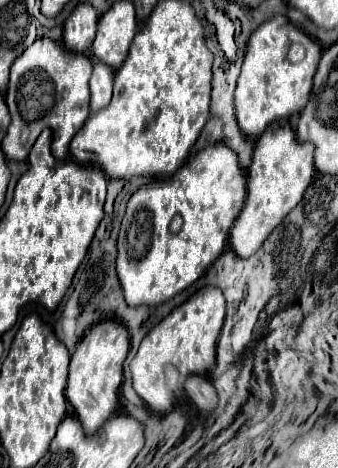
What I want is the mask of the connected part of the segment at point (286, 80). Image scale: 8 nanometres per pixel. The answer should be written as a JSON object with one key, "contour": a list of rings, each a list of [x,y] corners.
{"contour":[[[274,16],[260,24],[248,40],[234,96],[240,132],[248,138],[258,138],[270,122],[302,112],[310,102],[312,78],[320,56],[322,46],[296,28],[286,16]]]}

